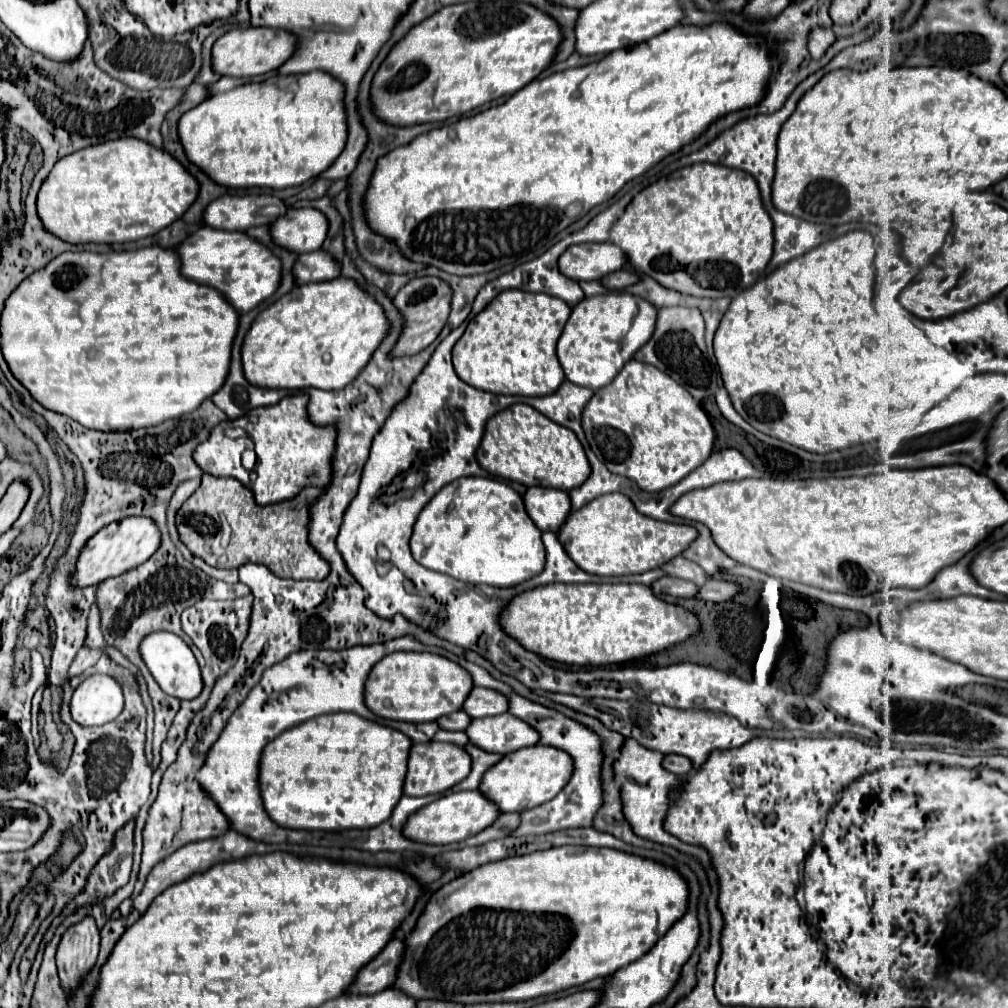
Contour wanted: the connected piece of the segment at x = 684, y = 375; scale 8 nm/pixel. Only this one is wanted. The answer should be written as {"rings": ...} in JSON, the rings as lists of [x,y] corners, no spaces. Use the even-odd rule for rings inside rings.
{"rings":[[[662,307],[658,309],[656,331],[652,339],[634,355],[636,361],[650,363],[680,383],[696,401],[714,397],[720,383],[720,369],[708,357],[704,343],[704,319],[698,309],[688,307]]]}

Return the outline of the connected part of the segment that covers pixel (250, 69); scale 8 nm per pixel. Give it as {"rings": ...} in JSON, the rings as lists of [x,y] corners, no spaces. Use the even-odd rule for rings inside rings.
{"rings":[[[248,27],[248,29],[232,29],[222,35],[212,49],[212,67],[220,75],[230,77],[254,77],[280,69],[294,53],[296,53],[296,35],[290,35],[284,29],[270,27]]]}

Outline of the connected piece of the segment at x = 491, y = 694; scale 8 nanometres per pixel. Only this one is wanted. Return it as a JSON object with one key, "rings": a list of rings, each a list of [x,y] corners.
{"rings":[[[474,687],[462,709],[474,719],[488,717],[488,715],[500,715],[508,711],[508,697],[500,695],[500,691]]]}

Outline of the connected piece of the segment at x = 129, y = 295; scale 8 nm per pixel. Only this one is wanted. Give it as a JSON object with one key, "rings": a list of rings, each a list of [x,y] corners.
{"rings":[[[160,245],[142,247],[134,251],[108,251],[108,253],[90,253],[90,251],[68,251],[52,259],[44,269],[36,271],[28,279],[24,279],[14,293],[8,297],[6,307],[2,311],[2,353],[8,361],[14,377],[40,401],[46,409],[58,411],[62,415],[72,417],[88,429],[100,431],[128,431],[160,425],[162,421],[180,417],[188,411],[200,407],[204,399],[210,399],[216,391],[222,389],[228,373],[230,373],[230,357],[232,343],[238,331],[240,315],[232,311],[232,305],[220,295],[220,291],[212,291],[212,287],[204,287],[200,283],[192,283],[180,275],[180,257],[174,249],[166,249]]]}

